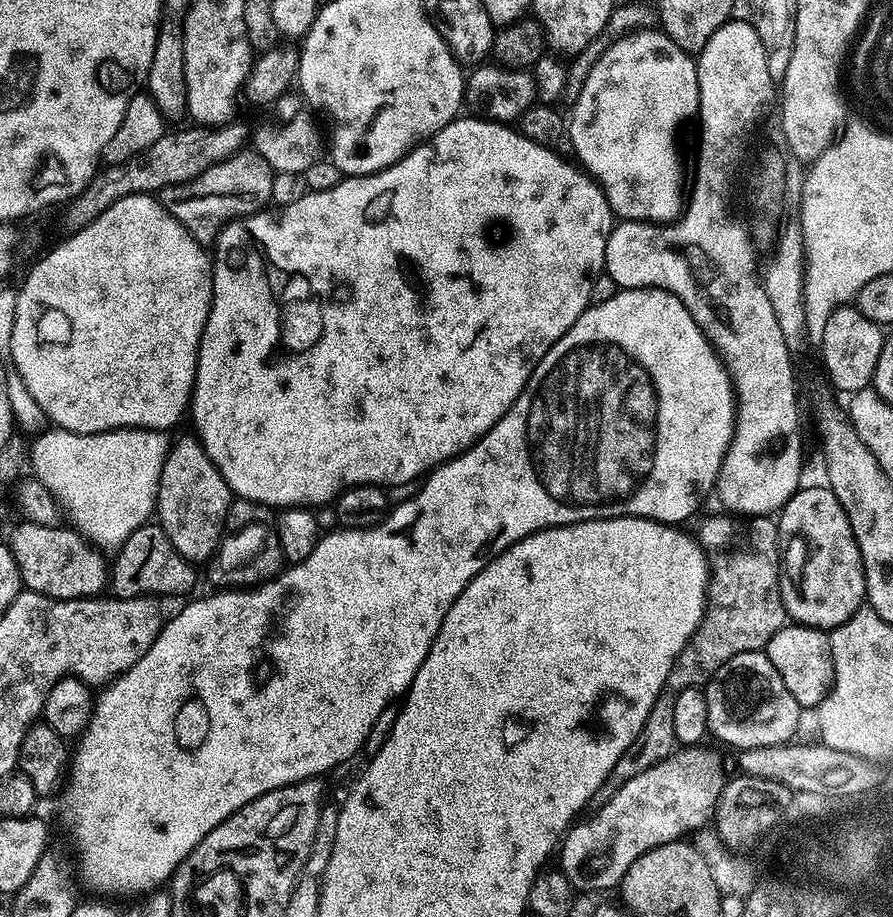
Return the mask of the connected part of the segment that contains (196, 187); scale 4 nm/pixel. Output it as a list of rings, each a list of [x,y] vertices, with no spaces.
[[[241,150],[230,158],[210,166],[198,178],[164,189],[158,199],[174,219],[186,226],[199,244],[208,246],[215,241],[219,231],[232,220],[250,216],[269,207],[272,195],[270,186],[274,175],[259,151]]]

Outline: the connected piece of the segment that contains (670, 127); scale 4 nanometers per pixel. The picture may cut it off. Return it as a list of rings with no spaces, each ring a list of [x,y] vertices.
[[[642,30],[633,34],[627,34],[617,40],[605,50],[605,53],[594,63],[590,70],[589,77],[586,78],[585,85],[582,86],[581,93],[571,105],[572,116],[568,120],[568,143],[571,151],[576,151],[575,159],[579,161],[585,172],[593,177],[597,184],[604,189],[604,196],[608,199],[613,213],[621,221],[639,220],[641,222],[651,222],[663,224],[671,222],[680,215],[682,205],[686,200],[686,188],[680,185],[680,156],[676,153],[676,131],[680,128],[683,120],[688,120],[697,115],[700,111],[700,83],[696,73],[696,61],[689,53],[684,52],[673,42],[662,30]]]

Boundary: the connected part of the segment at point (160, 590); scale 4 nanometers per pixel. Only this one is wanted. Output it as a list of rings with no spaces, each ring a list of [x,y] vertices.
[[[159,523],[143,524],[126,538],[126,542],[115,553],[116,561],[110,564],[110,592],[113,597],[126,598],[161,598],[160,596],[187,597],[196,584],[196,572],[193,561],[187,560],[170,542]]]

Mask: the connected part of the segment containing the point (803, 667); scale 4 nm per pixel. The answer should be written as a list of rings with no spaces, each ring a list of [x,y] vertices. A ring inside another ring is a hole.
[[[795,622],[789,623],[774,638],[770,638],[766,649],[770,662],[774,662],[774,670],[778,670],[778,675],[782,678],[782,683],[786,685],[786,690],[794,694],[794,702],[798,702],[801,708],[818,707],[823,699],[826,699],[832,689],[835,678],[834,662],[831,660],[831,642],[829,633],[823,628],[807,628],[804,624]]]

